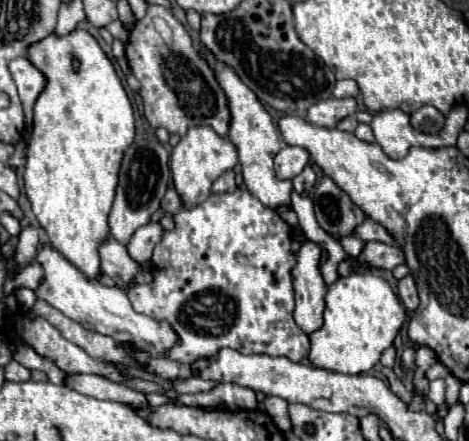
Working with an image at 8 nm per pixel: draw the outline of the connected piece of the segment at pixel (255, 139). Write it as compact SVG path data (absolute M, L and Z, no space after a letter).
M199 48L199 54L207 58L207 64L215 70L215 76L219 78L219 86L223 86L223 92L227 94L227 104L231 112L231 122L229 122L229 140L237 146L239 150L239 162L243 166L243 178L245 186L251 194L255 194L265 206L277 208L281 204L289 204L289 194L291 194L291 180L277 180L275 170L273 170L273 156L281 150L281 138L279 132L273 124L271 114L265 110L265 106L259 102L255 92L243 84L243 80L227 66L225 62L219 62L215 54L207 48Z

